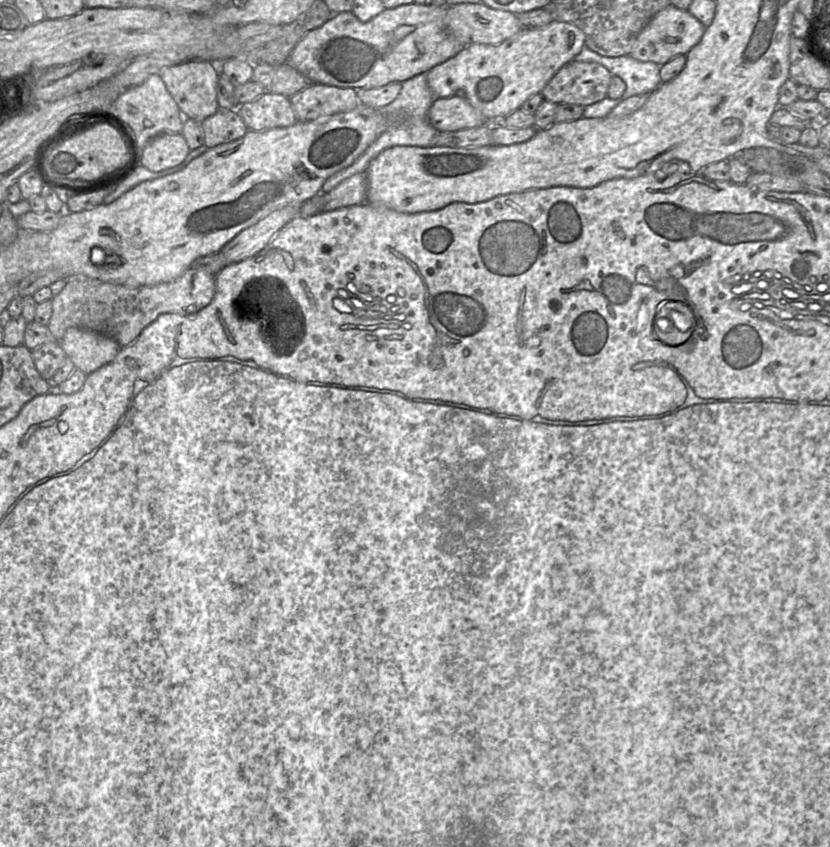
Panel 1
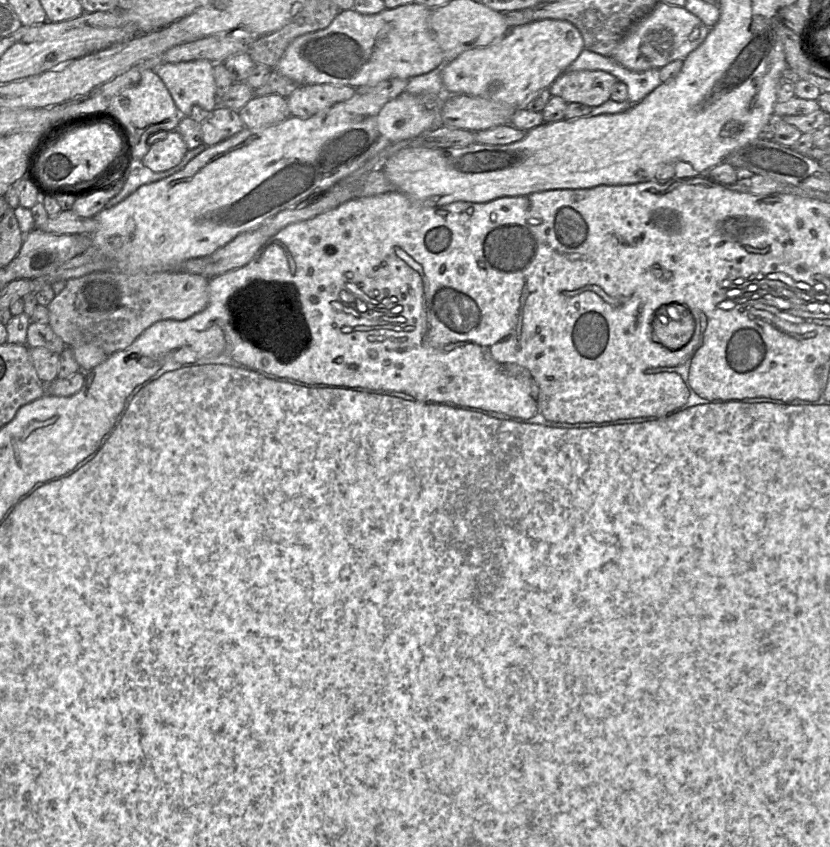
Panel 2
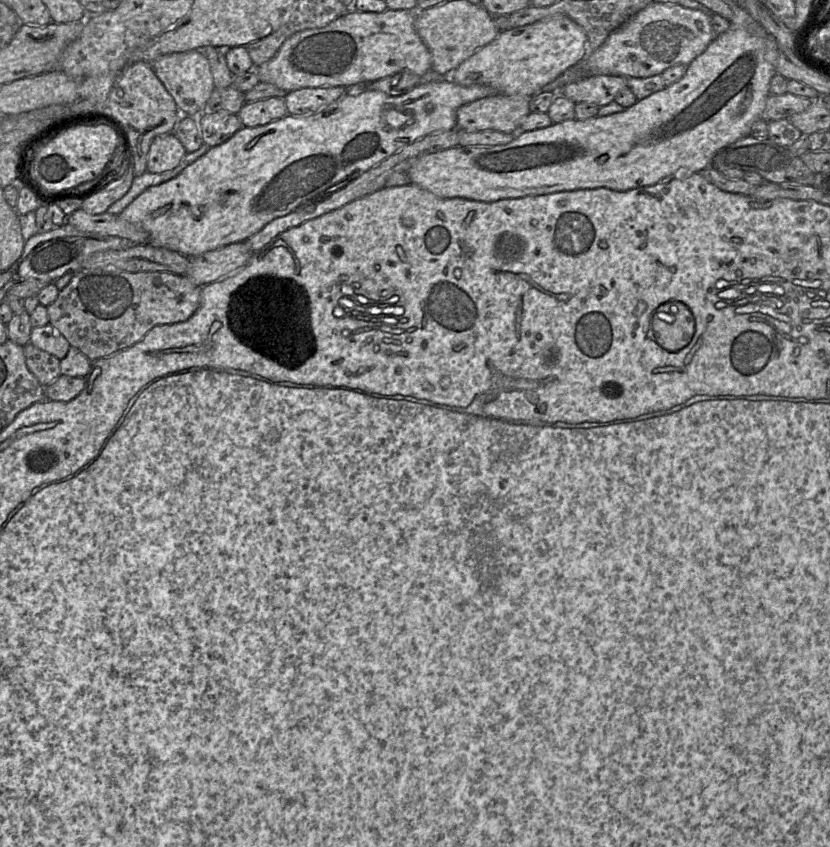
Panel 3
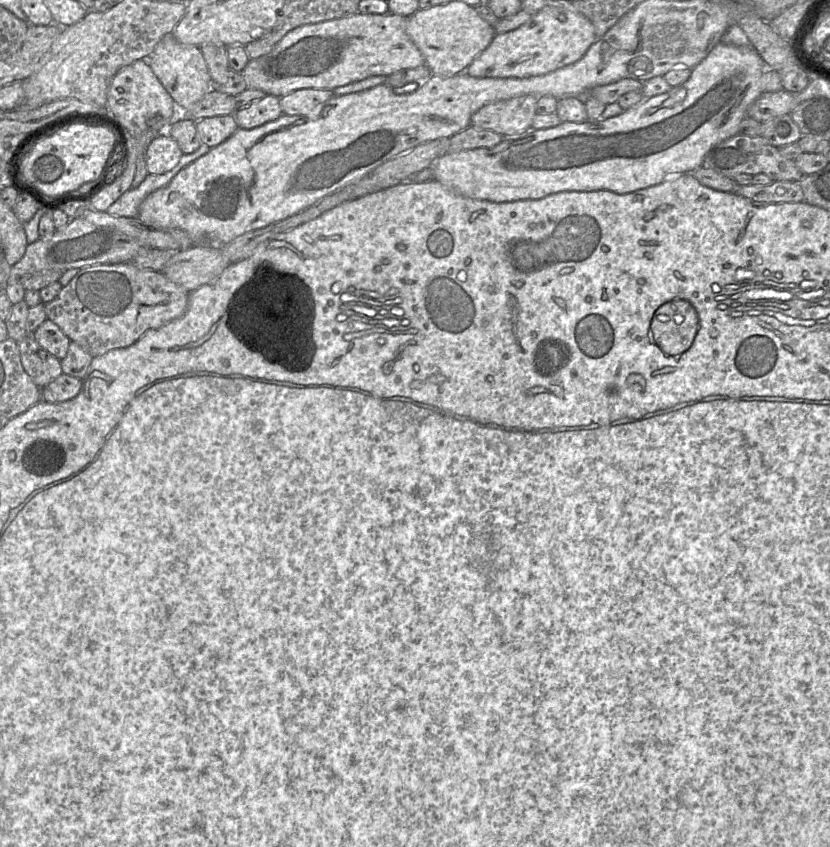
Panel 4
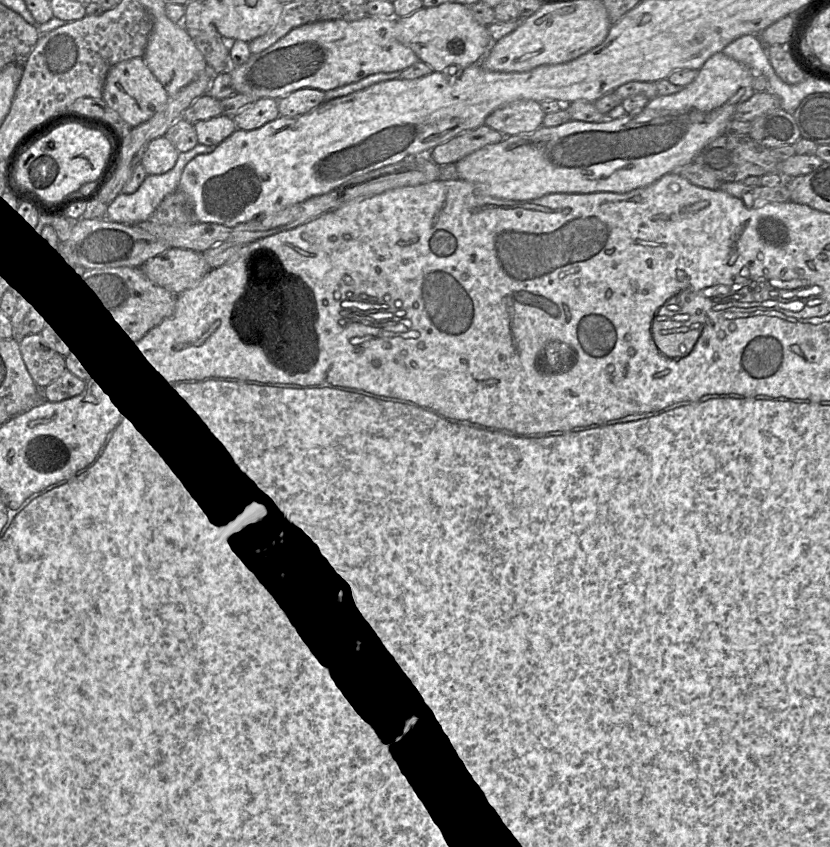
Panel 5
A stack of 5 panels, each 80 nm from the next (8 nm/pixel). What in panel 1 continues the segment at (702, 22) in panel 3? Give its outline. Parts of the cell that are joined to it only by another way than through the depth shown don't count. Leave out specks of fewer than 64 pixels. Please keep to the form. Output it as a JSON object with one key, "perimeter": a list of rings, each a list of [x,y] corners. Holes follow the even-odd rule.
{"perimeter":[[[668,5],[645,25],[634,41],[629,55],[641,62],[663,65],[677,55],[686,55],[702,38],[706,27],[688,10]]]}

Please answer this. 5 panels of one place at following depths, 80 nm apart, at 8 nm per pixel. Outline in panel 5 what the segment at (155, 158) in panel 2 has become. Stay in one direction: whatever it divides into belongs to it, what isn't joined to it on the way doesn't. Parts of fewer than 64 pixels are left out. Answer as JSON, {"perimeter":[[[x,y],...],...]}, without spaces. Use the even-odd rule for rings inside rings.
{"perimeter":[[[161,136],[149,143],[140,163],[147,175],[160,175],[175,166],[178,155],[179,151],[172,142],[166,136]]]}

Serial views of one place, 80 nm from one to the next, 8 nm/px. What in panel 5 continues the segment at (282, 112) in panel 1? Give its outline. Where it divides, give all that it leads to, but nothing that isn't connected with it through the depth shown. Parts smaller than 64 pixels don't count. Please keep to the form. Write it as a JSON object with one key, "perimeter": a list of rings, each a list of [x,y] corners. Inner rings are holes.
{"perimeter":[[[260,98],[241,110],[233,118],[239,129],[253,130],[275,120],[280,116],[278,100]]]}

